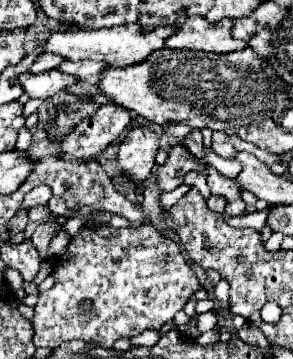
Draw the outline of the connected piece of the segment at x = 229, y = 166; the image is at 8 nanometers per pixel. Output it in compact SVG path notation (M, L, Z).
M204 146L204 152L206 154L207 163L225 177L233 179L240 173L242 166L238 161L224 159L206 146Z

